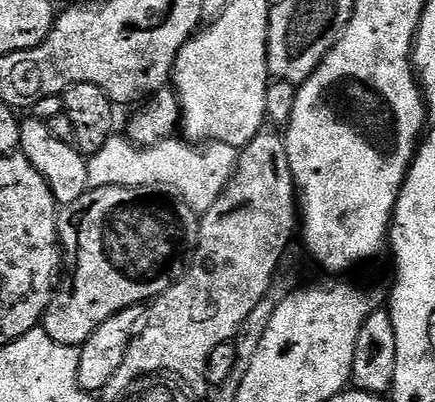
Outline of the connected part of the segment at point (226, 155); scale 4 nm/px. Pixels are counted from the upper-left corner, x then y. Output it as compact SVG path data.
M112 135L100 151L89 154L86 166L91 189L100 187L152 187L157 185L183 197L193 213L208 211L225 191L238 167L239 150L232 145L212 141L199 147L189 140L170 136L157 145L137 145L128 136Z

